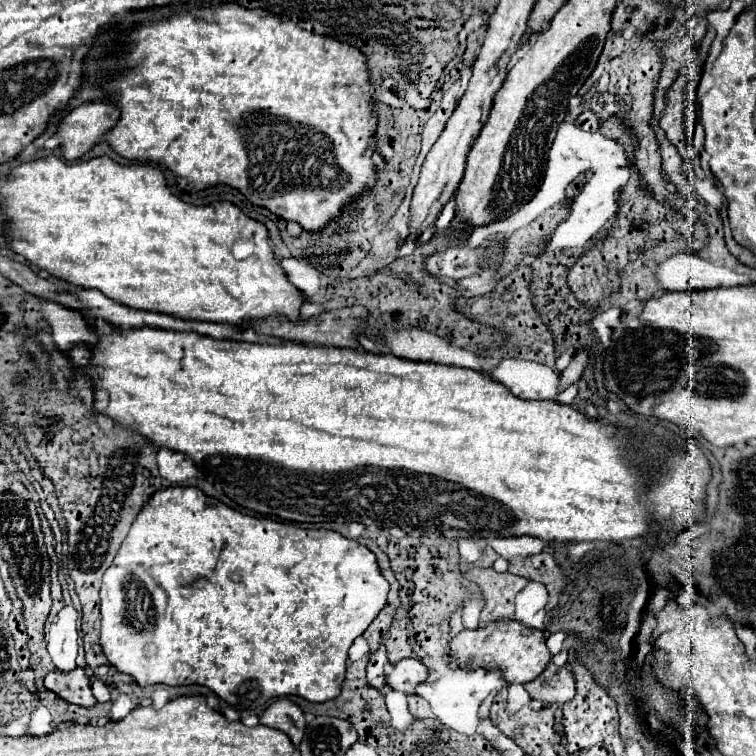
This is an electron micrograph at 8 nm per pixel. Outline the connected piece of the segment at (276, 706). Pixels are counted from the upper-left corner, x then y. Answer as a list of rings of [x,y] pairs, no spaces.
[[[287,698],[275,700],[271,706],[267,706],[267,710],[261,714],[259,722],[263,726],[285,732],[295,746],[299,746],[303,732],[305,732],[305,716],[303,716],[301,708]]]

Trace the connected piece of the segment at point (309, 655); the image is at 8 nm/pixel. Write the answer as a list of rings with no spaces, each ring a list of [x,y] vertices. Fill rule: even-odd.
[[[165,488],[155,492],[151,500],[147,500],[143,512],[131,524],[129,534],[125,536],[113,564],[107,568],[101,586],[101,646],[109,664],[117,670],[129,674],[139,686],[151,684],[203,684],[211,688],[217,696],[229,702],[237,710],[253,710],[257,706],[265,706],[267,702],[281,696],[301,696],[309,702],[325,702],[333,700],[341,692],[341,684],[345,678],[347,666],[347,650],[357,636],[361,636],[371,620],[385,608],[387,604],[389,584],[385,576],[379,572],[379,564],[375,554],[359,544],[357,540],[349,540],[333,530],[303,530],[293,524],[277,522],[271,518],[257,518],[241,514],[219,500],[205,496],[199,488]]]

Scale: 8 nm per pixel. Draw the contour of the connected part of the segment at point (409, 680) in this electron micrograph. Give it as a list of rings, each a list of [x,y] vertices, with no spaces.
[[[407,658],[393,666],[393,672],[387,676],[387,684],[393,690],[413,694],[413,676],[429,676],[429,670],[423,662],[415,658]]]

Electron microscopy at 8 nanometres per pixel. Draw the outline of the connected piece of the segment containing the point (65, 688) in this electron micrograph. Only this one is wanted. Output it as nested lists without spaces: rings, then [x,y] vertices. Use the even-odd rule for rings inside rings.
[[[75,668],[71,672],[59,672],[59,670],[49,672],[45,676],[45,688],[77,706],[89,708],[97,702],[91,694],[91,684],[83,668]]]

